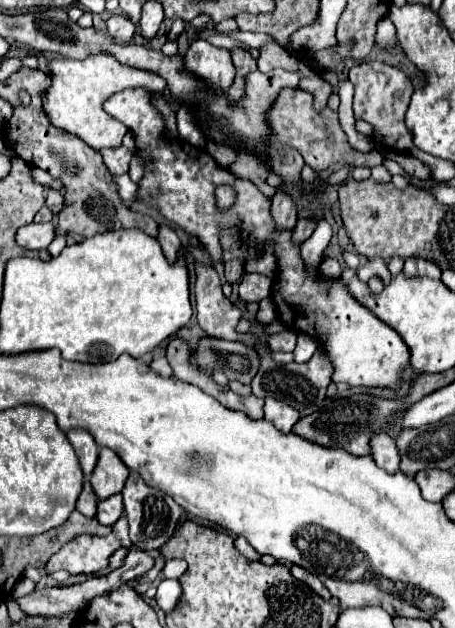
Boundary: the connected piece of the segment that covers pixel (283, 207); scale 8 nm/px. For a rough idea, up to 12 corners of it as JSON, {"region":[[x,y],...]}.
{"region":[[284,193],[272,197],[270,215],[274,227],[296,227],[296,205]]}

